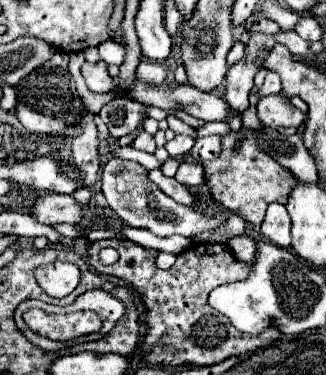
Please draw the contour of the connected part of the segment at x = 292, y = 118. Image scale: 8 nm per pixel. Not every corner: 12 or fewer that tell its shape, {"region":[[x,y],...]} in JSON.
{"region":[[281,94],[259,98],[265,126],[299,128],[305,114]]}

